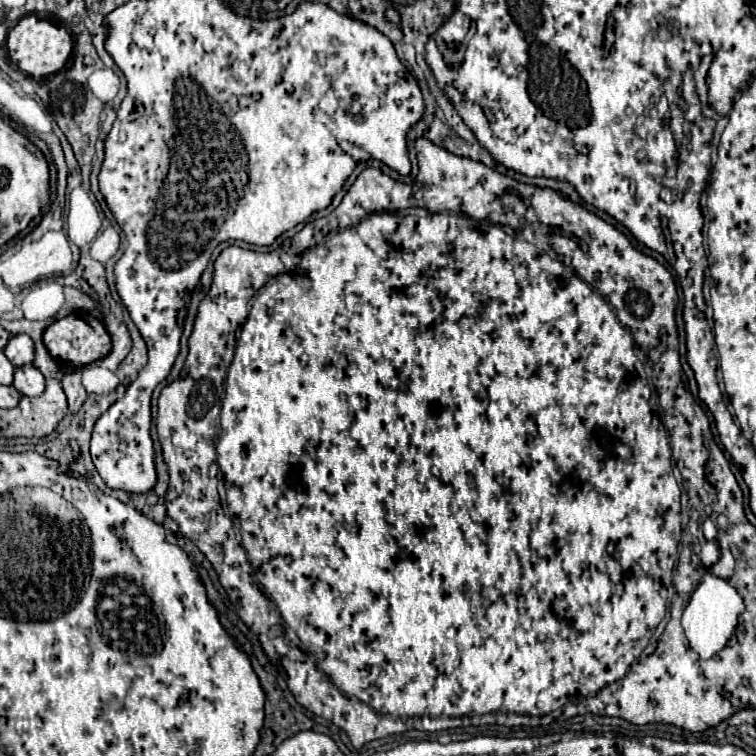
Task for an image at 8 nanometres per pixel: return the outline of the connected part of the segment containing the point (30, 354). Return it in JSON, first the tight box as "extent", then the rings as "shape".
{"extent":[4,335,34,367],"shape":[[[16,335],[8,341],[4,355],[14,367],[22,367],[34,361],[34,343],[28,339],[28,335]]]}

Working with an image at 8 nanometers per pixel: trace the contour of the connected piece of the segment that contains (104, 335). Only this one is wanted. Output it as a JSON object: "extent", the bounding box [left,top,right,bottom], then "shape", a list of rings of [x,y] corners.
{"extent":[44,313,110,367],"shape":[[[82,313],[78,317],[68,315],[68,317],[58,319],[52,325],[48,325],[48,329],[44,331],[44,345],[54,359],[68,361],[74,367],[84,367],[84,365],[90,365],[90,363],[108,355],[110,335],[108,335],[106,327],[96,317],[92,317],[90,313]]]}

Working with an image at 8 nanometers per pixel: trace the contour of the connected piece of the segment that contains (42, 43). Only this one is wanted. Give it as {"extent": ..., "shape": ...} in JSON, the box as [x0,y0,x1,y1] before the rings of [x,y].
{"extent":[6,15,72,79],"shape":[[[26,15],[14,25],[14,29],[10,29],[6,47],[12,65],[16,65],[20,71],[34,79],[40,79],[58,73],[66,65],[66,59],[72,53],[72,37],[64,27],[56,27],[44,19],[38,19],[36,15]]]}

